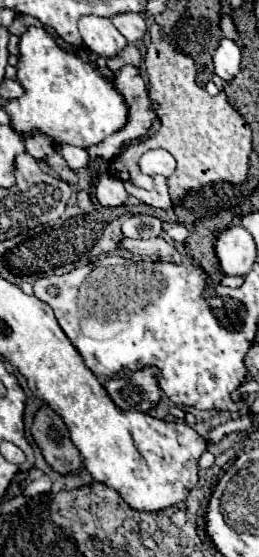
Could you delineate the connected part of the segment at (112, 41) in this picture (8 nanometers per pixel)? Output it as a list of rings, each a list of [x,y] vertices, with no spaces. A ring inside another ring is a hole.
[[[82,16],[78,20],[80,36],[84,40],[84,46],[96,52],[102,58],[116,56],[120,48],[124,48],[126,38],[114,28],[110,18],[102,16]]]

